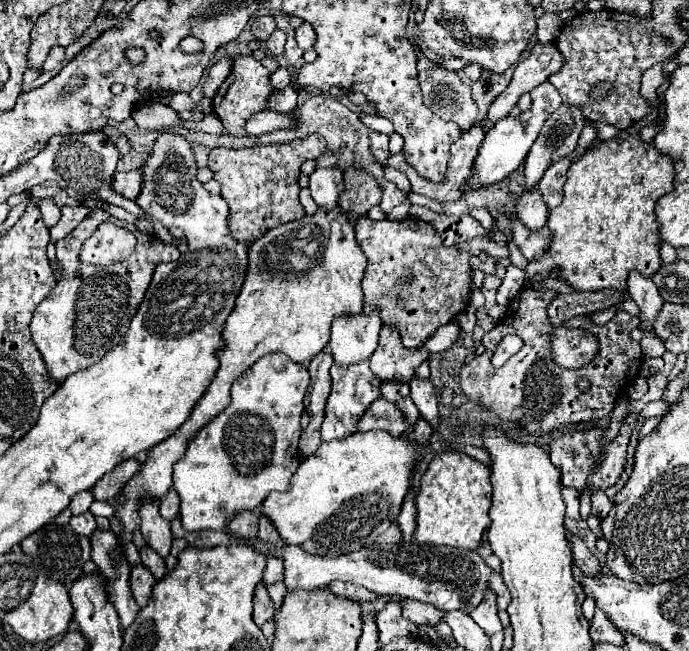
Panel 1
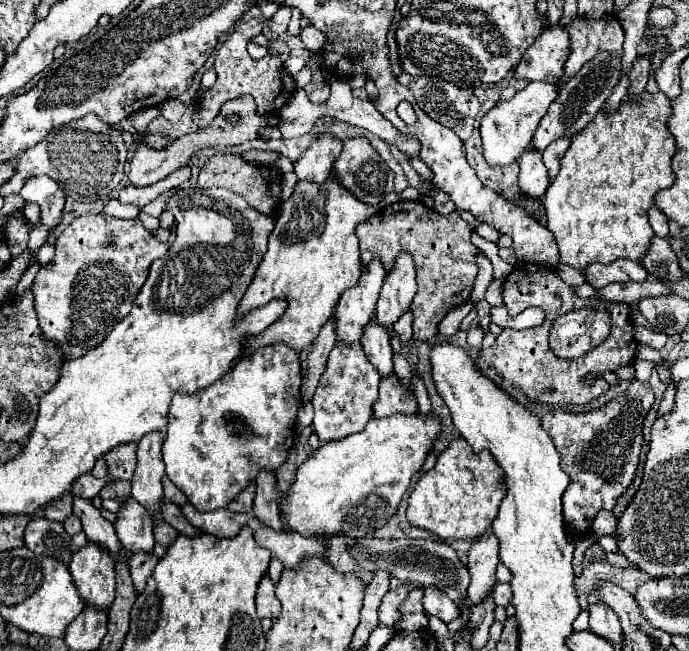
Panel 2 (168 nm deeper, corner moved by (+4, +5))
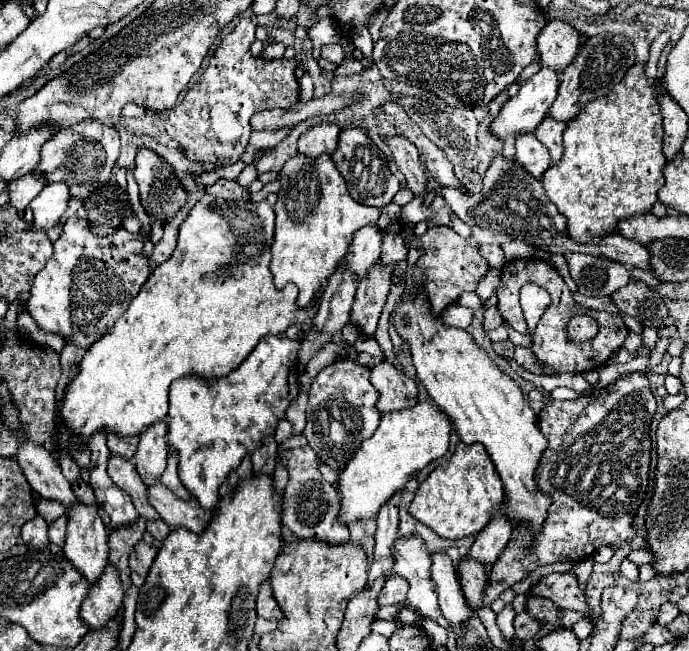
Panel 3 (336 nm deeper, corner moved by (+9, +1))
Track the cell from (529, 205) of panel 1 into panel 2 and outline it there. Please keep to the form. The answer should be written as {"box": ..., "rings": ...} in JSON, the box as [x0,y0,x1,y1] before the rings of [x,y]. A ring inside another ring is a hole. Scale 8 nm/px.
{"box":[519,150,549,202],"rings":[[[527,150],[521,156],[519,166],[521,166],[521,172],[519,172],[519,194],[523,198],[535,198],[539,202],[543,198],[547,186],[549,186],[549,176],[547,176],[547,168],[543,166],[541,152]]]}

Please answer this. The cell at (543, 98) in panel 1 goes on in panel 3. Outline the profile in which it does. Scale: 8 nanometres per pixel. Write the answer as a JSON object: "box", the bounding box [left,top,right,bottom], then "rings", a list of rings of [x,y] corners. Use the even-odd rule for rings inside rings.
{"box":[492,68,558,138],"rings":[[[540,68],[540,72],[522,82],[518,94],[504,104],[498,118],[492,122],[492,132],[500,138],[534,132],[548,114],[556,98],[558,84],[558,74],[554,70]]]}

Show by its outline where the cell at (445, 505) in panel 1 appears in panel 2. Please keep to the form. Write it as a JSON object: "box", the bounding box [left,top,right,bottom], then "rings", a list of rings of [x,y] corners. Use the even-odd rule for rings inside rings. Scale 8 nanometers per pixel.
{"box":[407,438,505,540],"rings":[[[465,438],[453,440],[443,454],[439,454],[435,466],[425,472],[411,496],[407,520],[415,528],[423,528],[435,534],[441,540],[475,540],[491,528],[495,520],[501,500],[505,496],[505,488],[501,484],[503,470],[495,464],[487,450],[473,452]]]}

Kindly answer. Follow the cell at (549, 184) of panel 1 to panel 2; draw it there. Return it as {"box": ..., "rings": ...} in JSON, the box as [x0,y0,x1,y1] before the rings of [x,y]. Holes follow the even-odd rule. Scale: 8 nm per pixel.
{"box":[541,138,571,180],"rings":[[[559,138],[559,140],[551,142],[551,146],[547,146],[547,148],[541,152],[543,164],[547,166],[551,180],[553,180],[555,174],[559,172],[559,162],[561,162],[561,158],[565,156],[569,144],[571,144],[571,138]]]}

